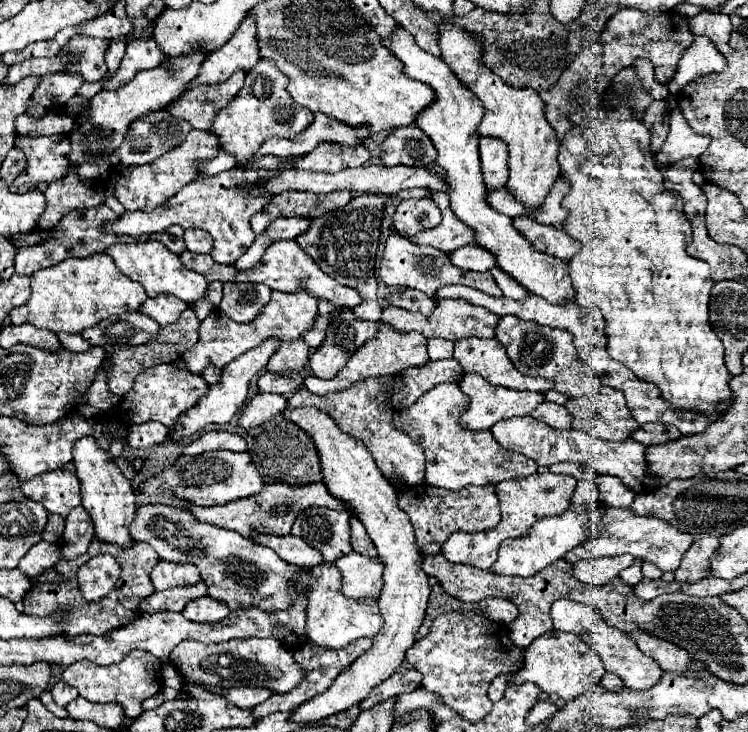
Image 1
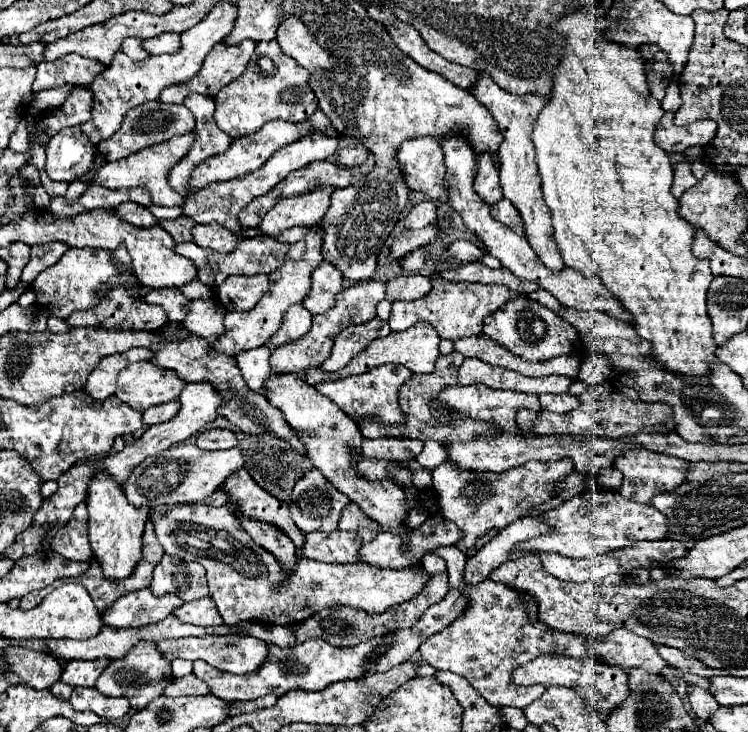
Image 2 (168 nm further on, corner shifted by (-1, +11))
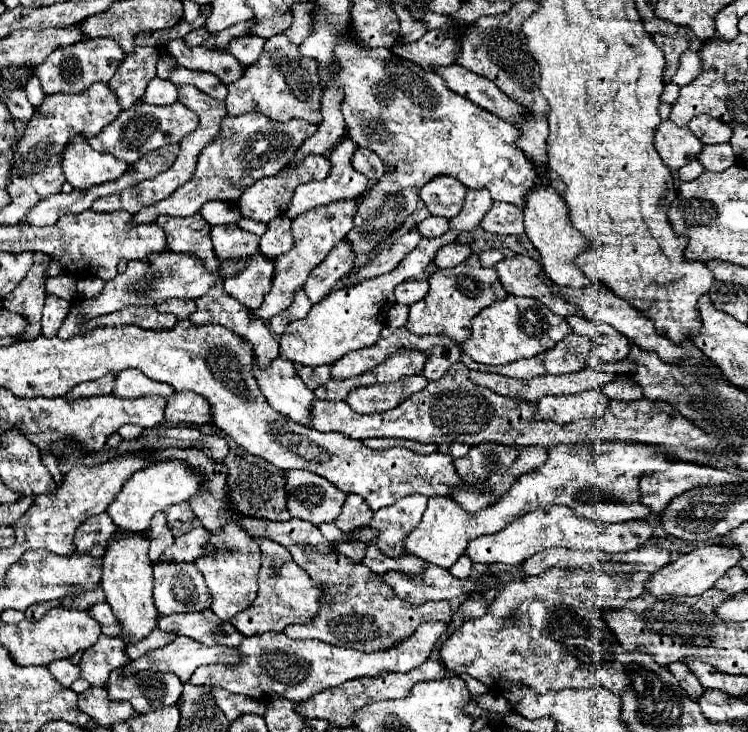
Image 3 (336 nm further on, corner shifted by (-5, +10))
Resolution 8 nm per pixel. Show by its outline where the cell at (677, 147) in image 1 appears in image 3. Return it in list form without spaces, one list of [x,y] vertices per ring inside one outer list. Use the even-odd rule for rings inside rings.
[[[700,114],[690,120],[688,128],[704,142],[704,144],[722,144],[730,142],[732,138],[732,128],[708,114]]]

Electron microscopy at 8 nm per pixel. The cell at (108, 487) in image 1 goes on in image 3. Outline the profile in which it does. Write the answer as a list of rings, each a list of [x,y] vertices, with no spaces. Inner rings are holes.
[[[124,532],[124,536],[116,534],[116,538],[110,540],[104,554],[102,588],[106,602],[110,604],[116,620],[122,624],[120,638],[126,644],[146,638],[156,628],[160,614],[152,600],[152,562],[148,558],[148,540],[144,540],[140,534]]]

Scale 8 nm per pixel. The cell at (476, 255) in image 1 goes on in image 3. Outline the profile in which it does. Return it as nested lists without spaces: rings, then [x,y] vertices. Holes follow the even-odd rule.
[[[446,244],[444,248],[440,248],[438,252],[436,252],[436,256],[434,256],[434,264],[436,264],[436,268],[454,268],[454,266],[458,266],[460,262],[464,262],[468,256],[472,254],[472,250],[470,250],[470,246],[466,246],[466,244]]]

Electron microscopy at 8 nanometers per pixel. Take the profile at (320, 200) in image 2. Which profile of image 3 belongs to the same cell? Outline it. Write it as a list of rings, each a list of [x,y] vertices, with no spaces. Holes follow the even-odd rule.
[[[348,132],[342,136],[340,144],[332,150],[330,154],[330,162],[332,162],[332,170],[328,174],[326,180],[320,180],[320,182],[306,182],[306,184],[300,184],[294,192],[294,198],[290,202],[290,208],[286,210],[286,216],[288,218],[296,218],[316,206],[324,206],[324,204],[332,204],[332,202],[338,202],[338,200],[346,200],[346,198],[356,198],[356,196],[362,196],[368,188],[368,178],[364,178],[364,174],[356,172],[352,168],[352,154],[356,152],[356,142],[352,142],[352,138],[348,138]]]

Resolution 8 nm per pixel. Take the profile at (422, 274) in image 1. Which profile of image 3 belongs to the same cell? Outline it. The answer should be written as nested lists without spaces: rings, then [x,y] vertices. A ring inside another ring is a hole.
[[[514,256],[496,264],[496,272],[504,290],[512,296],[530,296],[544,302],[554,314],[570,316],[580,314],[574,304],[568,304],[560,296],[552,294],[550,278],[542,270],[542,264],[530,256]]]

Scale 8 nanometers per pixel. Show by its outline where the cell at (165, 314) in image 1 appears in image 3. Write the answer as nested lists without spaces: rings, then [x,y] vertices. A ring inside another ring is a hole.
[[[166,300],[156,310],[158,312],[170,312],[178,320],[186,320],[192,312],[196,312],[196,302],[194,300]]]

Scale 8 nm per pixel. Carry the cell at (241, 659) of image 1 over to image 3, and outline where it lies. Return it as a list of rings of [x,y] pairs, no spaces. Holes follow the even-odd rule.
[[[176,636],[170,644],[164,648],[152,650],[150,654],[140,656],[138,660],[130,660],[126,670],[122,672],[124,676],[136,674],[142,670],[152,670],[152,672],[174,672],[180,676],[182,682],[188,682],[192,672],[202,666],[202,664],[234,664],[238,662],[236,648],[228,646],[202,646],[192,638],[186,636]]]

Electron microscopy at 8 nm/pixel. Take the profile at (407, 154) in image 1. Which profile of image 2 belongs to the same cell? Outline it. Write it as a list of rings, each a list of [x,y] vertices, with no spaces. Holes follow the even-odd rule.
[[[414,137],[414,139],[404,141],[400,145],[400,149],[396,151],[396,159],[400,163],[400,169],[406,173],[404,179],[406,179],[410,189],[428,193],[428,197],[432,201],[438,201],[438,203],[448,201],[444,185],[442,185],[444,183],[444,173],[446,173],[444,155],[442,155],[442,149],[440,149],[440,145],[438,145],[438,141],[434,137]]]

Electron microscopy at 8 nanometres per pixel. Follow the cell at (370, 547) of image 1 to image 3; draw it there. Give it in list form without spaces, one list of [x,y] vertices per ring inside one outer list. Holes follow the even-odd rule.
[[[350,494],[342,506],[340,516],[336,518],[336,526],[342,532],[352,532],[360,526],[366,526],[372,520],[372,510],[368,508],[368,504],[364,502],[364,498],[360,498],[358,494]]]

